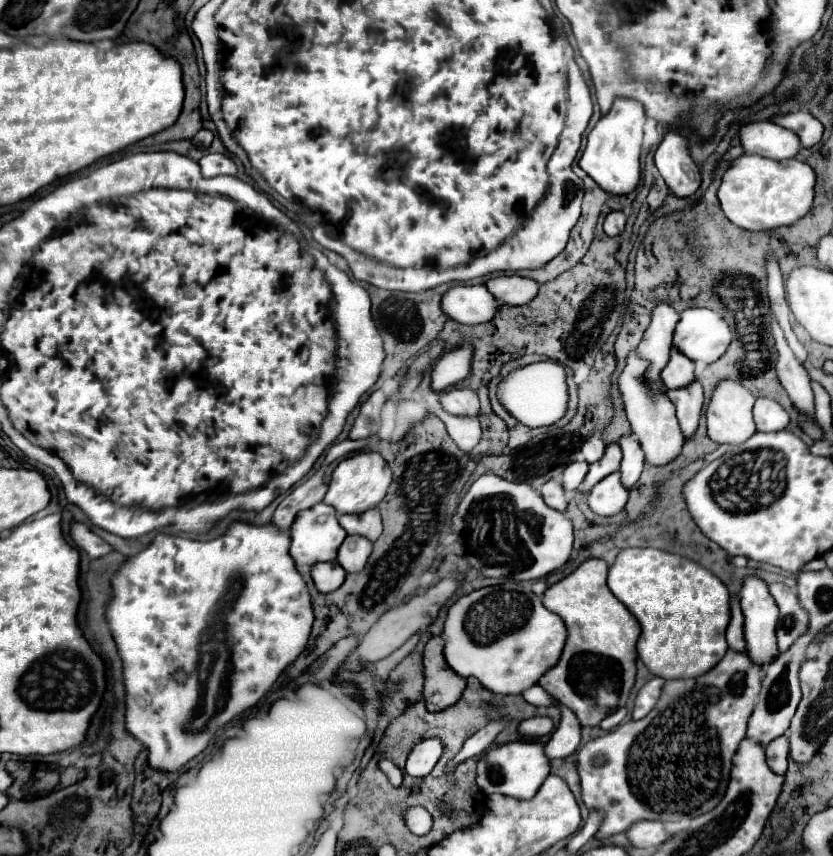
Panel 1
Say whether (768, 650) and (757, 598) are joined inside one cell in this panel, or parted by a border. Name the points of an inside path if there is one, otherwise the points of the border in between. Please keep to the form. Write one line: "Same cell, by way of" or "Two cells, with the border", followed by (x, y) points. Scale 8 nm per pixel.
Same cell, by way of (756, 624)

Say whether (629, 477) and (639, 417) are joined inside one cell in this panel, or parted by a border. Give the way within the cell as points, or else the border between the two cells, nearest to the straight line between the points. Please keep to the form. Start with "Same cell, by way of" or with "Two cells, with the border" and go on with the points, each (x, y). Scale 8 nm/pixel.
Two cells, with the border (632, 434), (636, 438), (636, 441), (640, 443), (640, 445), (642, 446), (642, 451), (644, 451), (645, 453), (646, 463)

